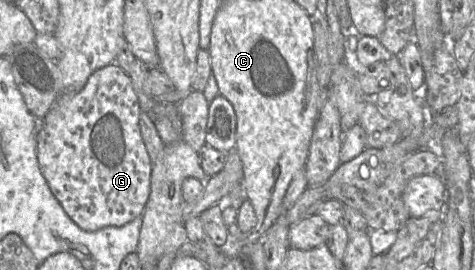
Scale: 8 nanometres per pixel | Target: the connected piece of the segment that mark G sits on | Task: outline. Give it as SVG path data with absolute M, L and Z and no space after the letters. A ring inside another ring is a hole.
M111 63L95 70L81 89L61 94L40 120L40 170L66 214L84 231L120 227L143 213L150 194L152 162L141 136L141 112L128 73Z

